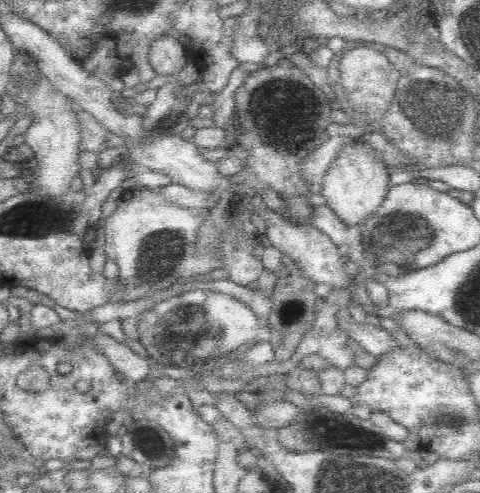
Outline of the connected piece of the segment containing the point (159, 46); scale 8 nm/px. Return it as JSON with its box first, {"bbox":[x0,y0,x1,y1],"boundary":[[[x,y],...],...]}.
{"bbox":[149,34,187,76],"boundary":[[[165,34],[165,36],[159,36],[151,46],[149,46],[149,62],[153,66],[153,70],[157,72],[157,76],[173,76],[179,74],[187,60],[187,50],[185,50],[185,44],[179,40],[177,34]]]}

